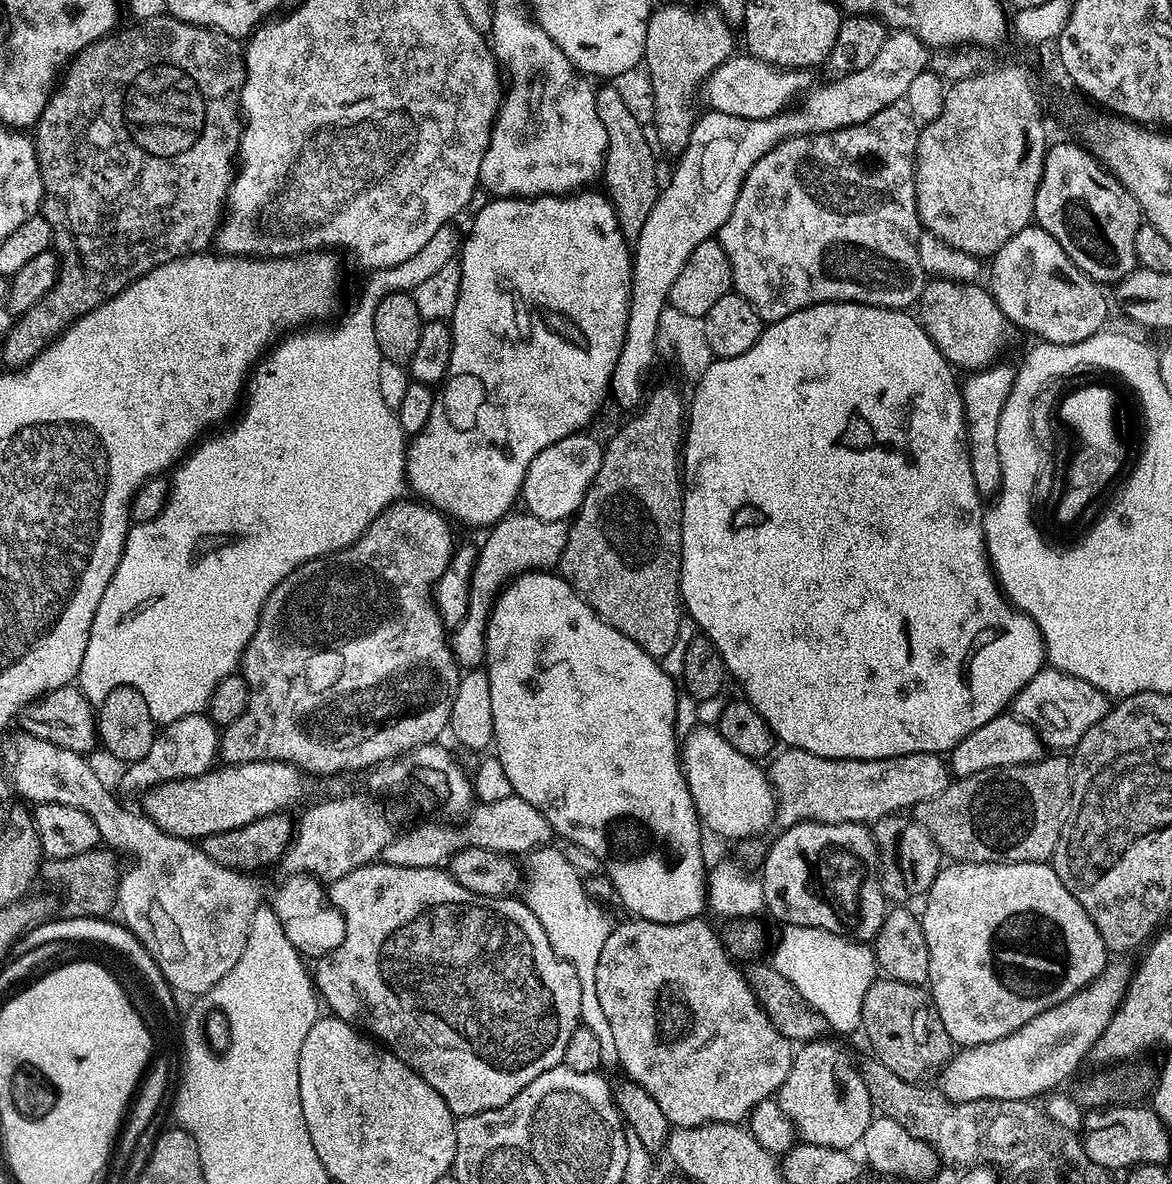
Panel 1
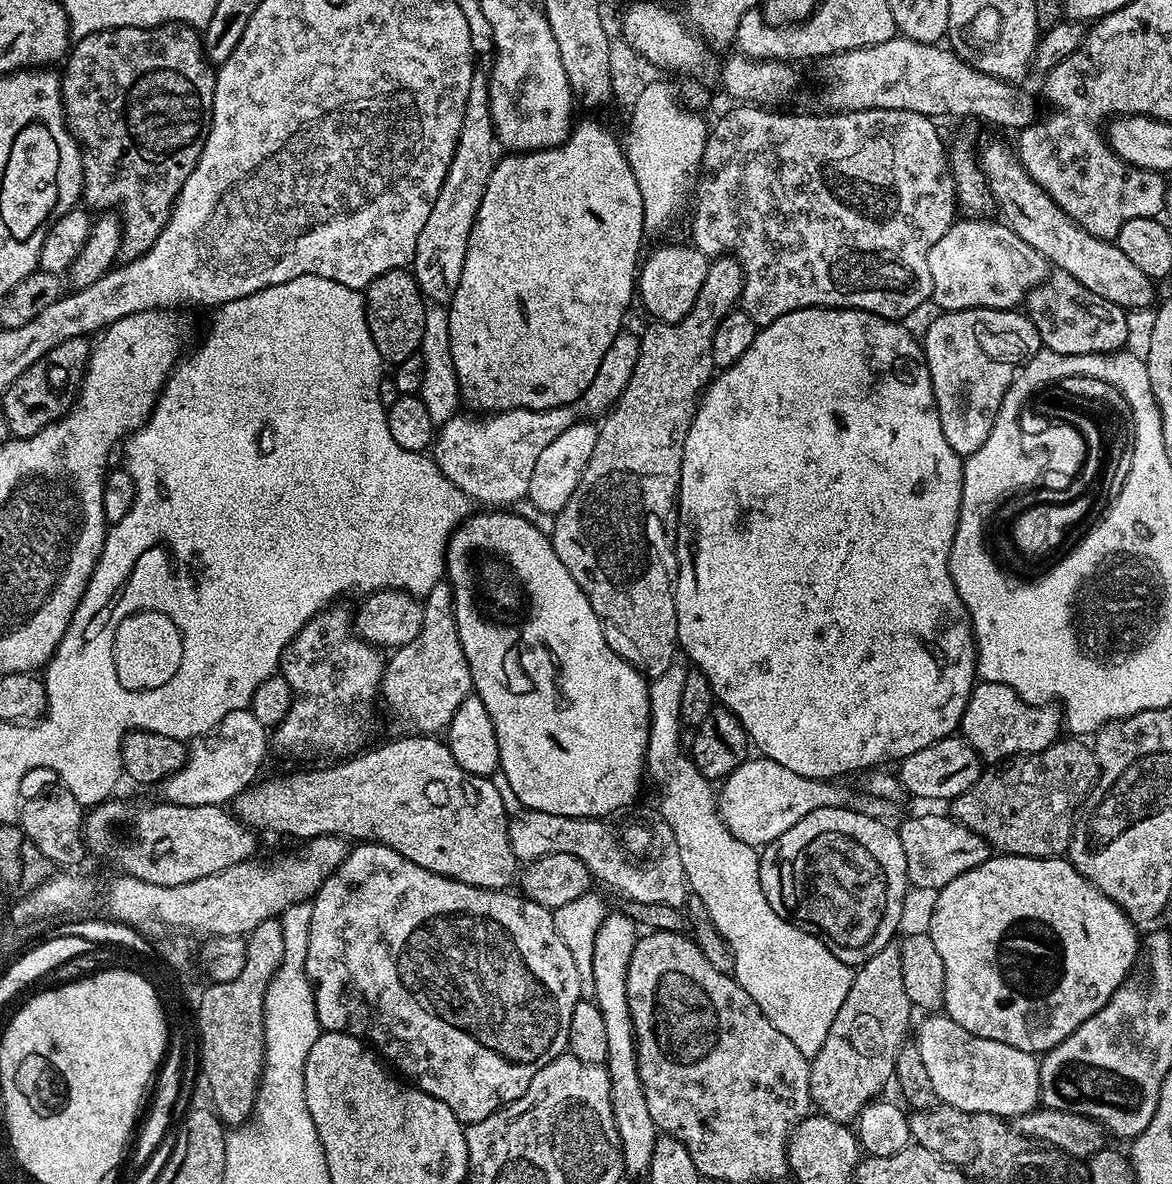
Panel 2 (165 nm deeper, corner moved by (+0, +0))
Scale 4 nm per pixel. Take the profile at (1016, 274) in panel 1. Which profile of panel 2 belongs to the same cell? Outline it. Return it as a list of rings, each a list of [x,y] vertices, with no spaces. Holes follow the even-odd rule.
[[[1056,270],[1037,288],[1028,291],[1026,315],[1034,322],[1040,343],[1058,354],[1102,354],[1119,352],[1128,340],[1128,316],[1125,309],[1098,294],[1090,294],[1078,278]]]

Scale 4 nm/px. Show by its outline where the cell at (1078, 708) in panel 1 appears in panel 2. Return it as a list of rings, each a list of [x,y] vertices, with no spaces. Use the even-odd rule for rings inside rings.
[[[985,680],[973,687],[959,731],[981,761],[999,762],[1009,756],[1041,752],[1056,743],[1062,736],[1062,712],[1052,704],[1027,704],[1010,686]]]

